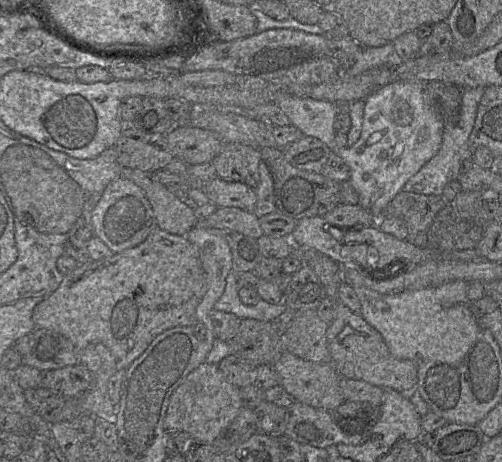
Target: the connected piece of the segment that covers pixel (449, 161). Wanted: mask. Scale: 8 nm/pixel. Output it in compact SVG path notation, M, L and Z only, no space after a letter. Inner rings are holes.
M486 87L461 88L462 98L458 118L444 125L442 143L437 153L404 185L403 190L424 195L441 195L447 183L457 180L466 159L472 159L469 137L473 130L478 105Z

